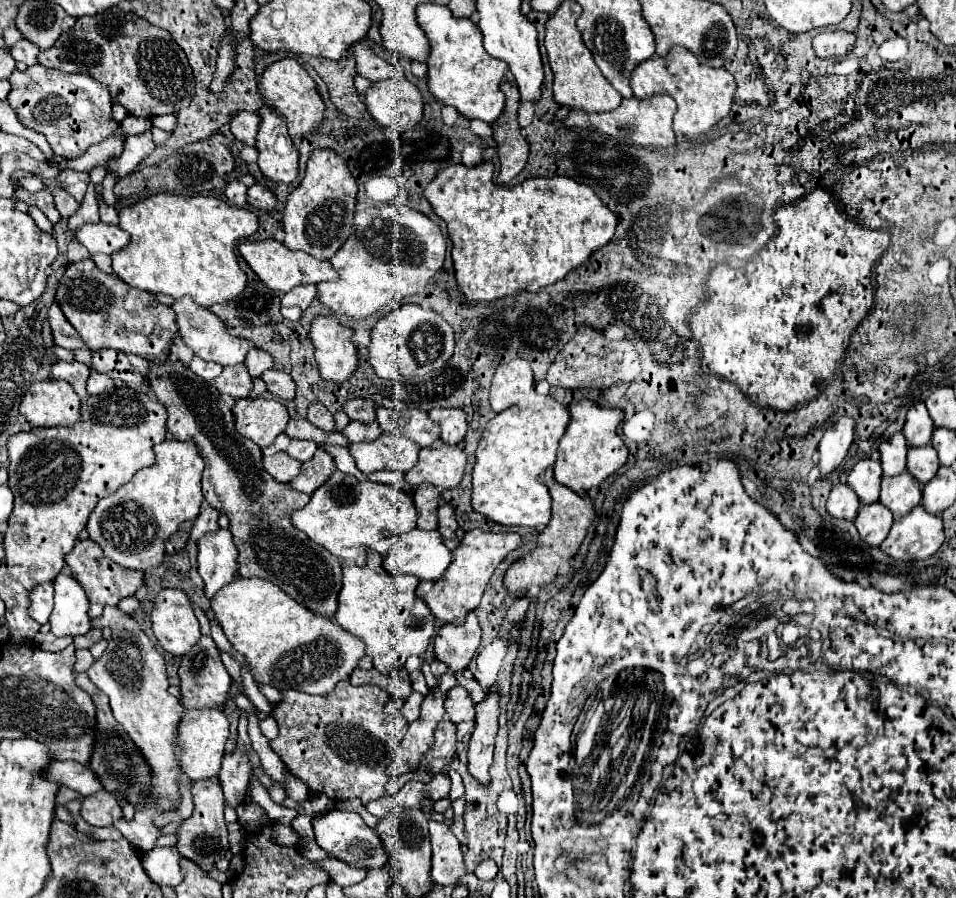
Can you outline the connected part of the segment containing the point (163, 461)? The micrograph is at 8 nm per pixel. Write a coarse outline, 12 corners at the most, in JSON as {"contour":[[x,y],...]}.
{"contour":[[183,441],[101,499],[87,533],[117,565],[157,567],[201,513],[203,459]]}

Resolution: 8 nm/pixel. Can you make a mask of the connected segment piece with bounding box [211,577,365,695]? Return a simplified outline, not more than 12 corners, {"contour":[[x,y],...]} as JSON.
{"contour":[[263,579],[213,597],[259,683],[327,695],[363,643]]}

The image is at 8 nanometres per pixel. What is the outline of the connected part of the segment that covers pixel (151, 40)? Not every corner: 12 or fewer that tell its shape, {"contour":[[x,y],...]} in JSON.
{"contour":[[117,7],[39,63],[89,73],[139,117],[195,95],[171,33]]}

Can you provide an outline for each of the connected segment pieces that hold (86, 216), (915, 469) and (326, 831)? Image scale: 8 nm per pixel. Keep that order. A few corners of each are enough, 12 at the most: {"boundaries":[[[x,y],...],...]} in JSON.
{"boundaries":[[[93,185],[77,215],[69,219],[69,231],[75,237],[85,223],[99,223],[99,205]],[[931,445],[909,447],[907,471],[925,485],[939,469]],[[361,815],[315,817],[319,847],[349,865],[387,863],[379,835]]]}

